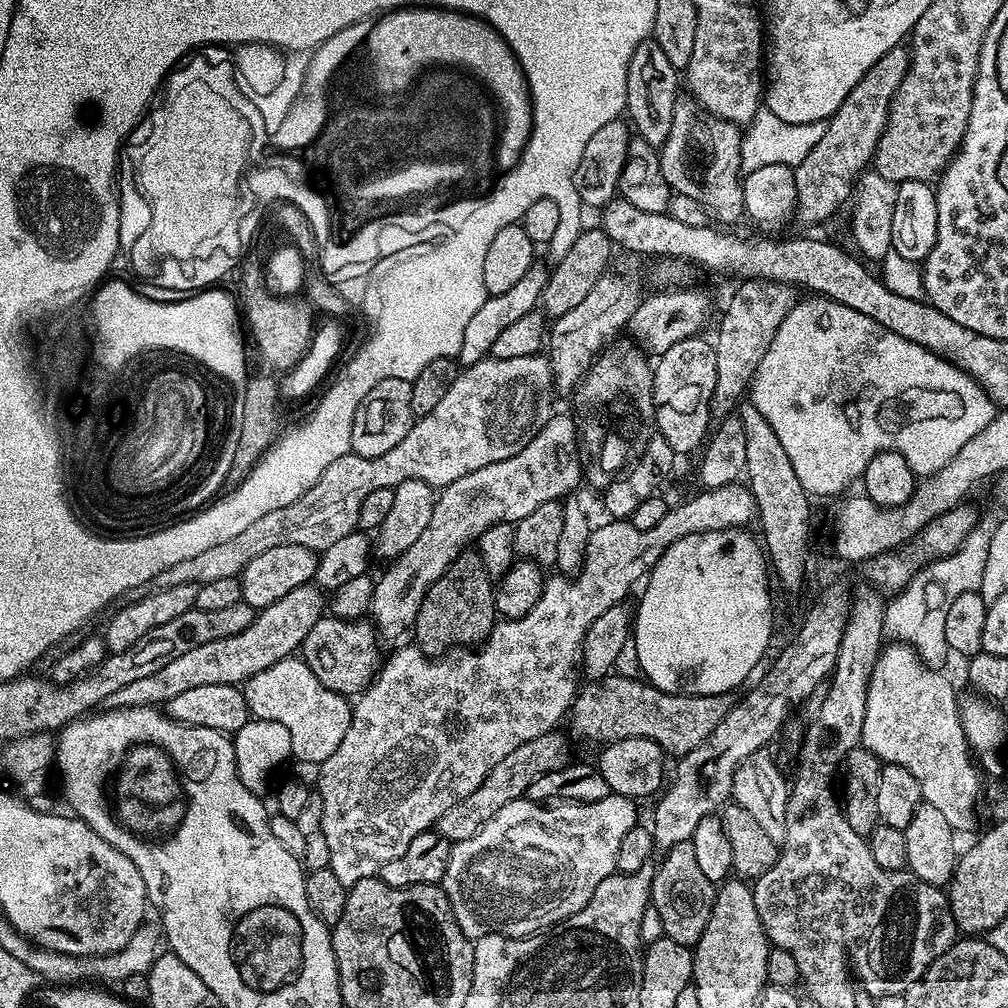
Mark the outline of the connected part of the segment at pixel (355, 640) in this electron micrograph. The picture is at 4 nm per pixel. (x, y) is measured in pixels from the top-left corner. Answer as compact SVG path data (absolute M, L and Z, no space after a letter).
M325 614L318 622L314 622L310 634L306 634L302 645L302 659L322 686L340 693L341 696L352 698L376 679L382 663L380 647L382 644L376 629L367 619L340 620L337 616Z

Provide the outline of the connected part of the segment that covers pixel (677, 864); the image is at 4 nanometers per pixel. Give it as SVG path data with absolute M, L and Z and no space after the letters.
M691 840L667 849L663 856L664 861L658 866L655 865L652 873L650 906L658 910L666 936L674 942L694 946L702 938L706 922L710 922L710 914L716 901L717 885L702 874Z

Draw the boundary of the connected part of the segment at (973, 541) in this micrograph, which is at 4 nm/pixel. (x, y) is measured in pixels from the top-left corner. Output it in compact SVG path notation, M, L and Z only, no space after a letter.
M976 526L954 554L942 556L939 560L923 565L914 573L910 583L885 603L885 633L915 648L916 653L931 668L943 669L944 659L950 656L950 649L944 637L946 610L950 610L950 602L954 602L954 598L959 598L961 594L980 591L982 570L986 570L987 553L988 536L980 529L980 526Z

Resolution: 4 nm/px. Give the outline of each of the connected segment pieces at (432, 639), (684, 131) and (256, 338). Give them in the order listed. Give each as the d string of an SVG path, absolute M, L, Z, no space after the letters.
M466 550L448 567L446 574L430 586L426 598L422 598L414 629L415 643L426 655L439 658L465 646L479 645L497 623L494 578L486 570L480 555Z
M680 98L675 106L670 133L659 147L663 177L673 193L692 196L716 217L730 226L744 211L741 166L743 133L739 125L710 116L695 100Z
M316 274L313 280L312 278L313 276L307 281L300 295L281 295L270 290L264 296L268 288L265 287L260 292L252 292L252 288L256 288L252 280L248 280L248 292L238 292L238 296L248 296L248 306L242 310L242 316L245 321L248 319L252 340L256 343L261 358L269 364L268 368L273 373L289 373L305 356L312 342L314 333L312 315L315 312L344 312L348 308L348 300L343 296L345 293L337 285L331 284L320 274Z

